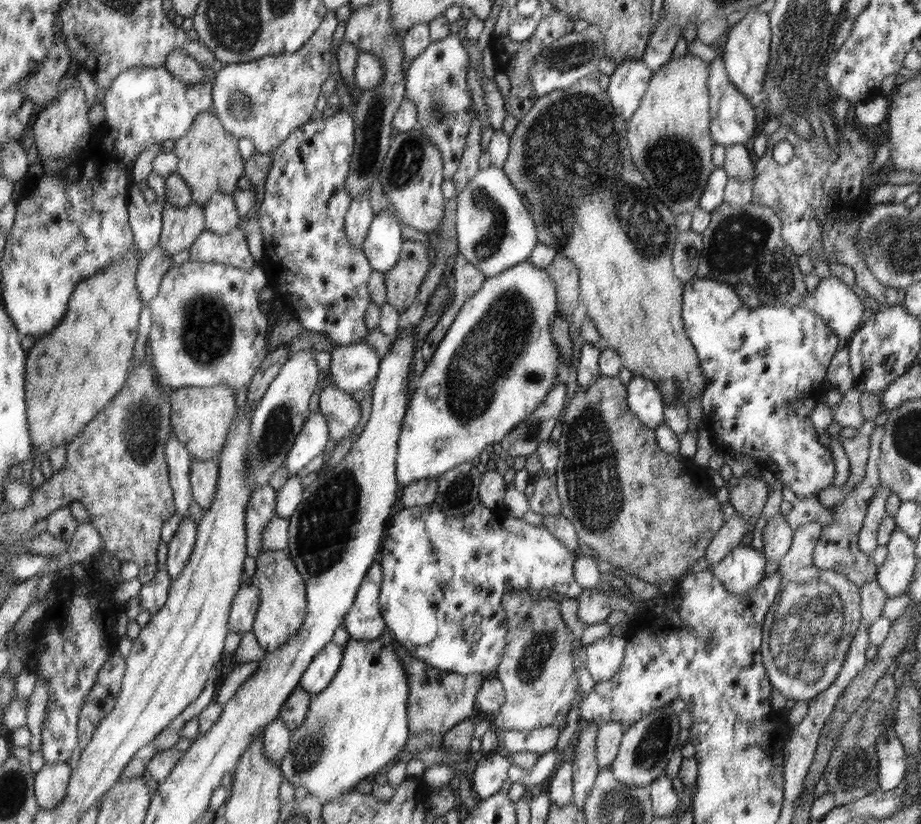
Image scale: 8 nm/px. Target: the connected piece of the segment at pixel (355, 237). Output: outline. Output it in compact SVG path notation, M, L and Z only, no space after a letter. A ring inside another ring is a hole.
M369 190L364 195L351 200L345 216L345 230L350 244L354 244L354 248L361 248L374 216Z

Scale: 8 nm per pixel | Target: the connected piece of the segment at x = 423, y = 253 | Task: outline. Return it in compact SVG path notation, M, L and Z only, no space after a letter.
M407 239L402 247L402 260L398 261L398 268L384 273L387 288L387 302L396 310L404 313L414 304L425 276L432 266L432 253L420 241Z

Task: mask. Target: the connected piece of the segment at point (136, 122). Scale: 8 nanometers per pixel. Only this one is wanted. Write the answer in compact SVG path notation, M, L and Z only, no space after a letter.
M164 65L157 67L132 67L122 71L121 74L114 79L112 85L108 87L104 93L104 123L97 126L96 133L90 139L88 146L84 150L79 152L79 172L80 176L76 182L65 178L64 173L58 174L46 174L40 171L39 168L35 169L34 177L31 183L26 187L26 191L23 196L20 197L20 201L16 204L16 215L13 226L10 230L10 236L8 238L8 246L6 247L6 253L2 258L2 283L4 283L4 303L6 303L6 309L10 313L10 319L14 321L14 325L18 328L18 331L22 335L33 336L36 339L46 336L50 331L54 330L58 326L58 323L65 318L66 311L68 310L68 304L70 296L73 296L74 288L77 288L77 284L80 284L83 280L90 278L92 275L98 274L98 271L106 269L110 266L110 263L114 263L116 259L124 257L124 253L130 251L130 247L133 247L133 234L132 229L128 226L128 186L130 186L130 170L132 170L132 164L136 160L136 156L152 146L152 144L160 144L164 140L178 140L186 135L186 132L193 126L194 119L197 118L197 114L200 112L208 111L212 109L213 96L212 96L212 84L214 84L214 76L216 72L212 69L204 69L204 79L192 87L186 85L184 81L178 79L178 76L174 76L173 73L164 68Z

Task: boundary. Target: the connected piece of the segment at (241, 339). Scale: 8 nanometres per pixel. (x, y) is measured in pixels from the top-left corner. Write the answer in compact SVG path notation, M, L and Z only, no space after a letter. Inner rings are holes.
M198 260L175 263L162 278L158 294L149 302L151 330L148 335L148 357L152 360L159 384L166 388L212 388L216 384L241 391L248 387L270 350L270 324L260 310L260 292L269 282L265 269L257 264L251 271L234 265L206 263Z

